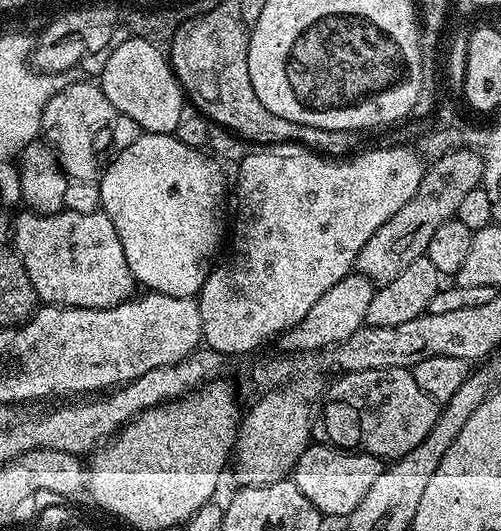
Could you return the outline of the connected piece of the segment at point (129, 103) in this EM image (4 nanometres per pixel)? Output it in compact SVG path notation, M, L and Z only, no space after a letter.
M131 36L128 42L110 55L105 69L98 76L98 84L117 114L134 119L143 132L175 134L186 94L176 80L165 50L159 44Z

